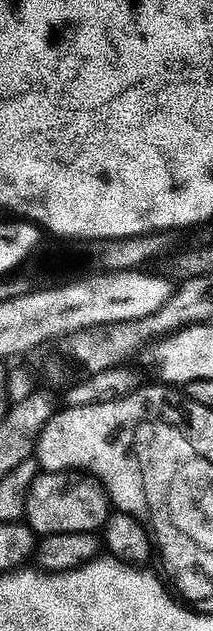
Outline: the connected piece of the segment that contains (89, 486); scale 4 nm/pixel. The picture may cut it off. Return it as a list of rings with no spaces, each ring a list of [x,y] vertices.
[[[43,471],[32,482],[25,523],[30,525],[38,538],[52,534],[98,534],[105,529],[111,515],[110,497],[93,476],[76,472]]]

